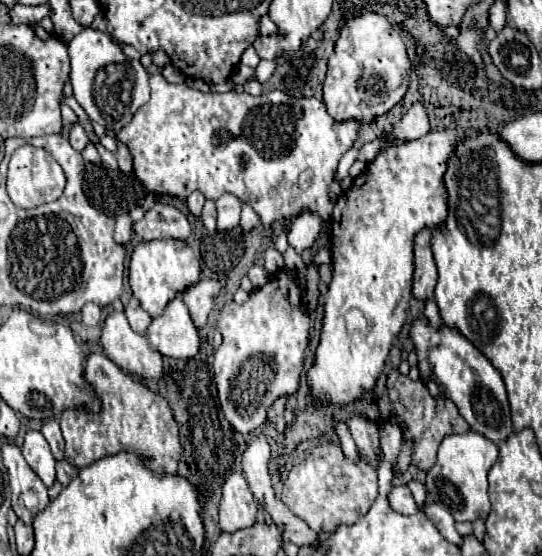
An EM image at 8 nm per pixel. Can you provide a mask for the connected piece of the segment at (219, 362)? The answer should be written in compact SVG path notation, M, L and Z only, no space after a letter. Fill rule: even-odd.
M275 272L263 288L253 290L249 294L249 300L245 304L237 304L231 300L223 306L219 314L217 330L223 336L223 344L215 350L213 360L215 384L225 418L243 436L255 432L261 424L267 422L267 410L277 398L295 396L299 388L299 378L305 362L305 348L309 344L309 330L311 330L311 318L307 312L303 312L301 294L303 292L297 280L293 280L287 272Z

